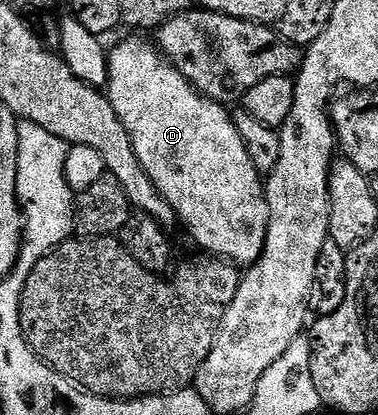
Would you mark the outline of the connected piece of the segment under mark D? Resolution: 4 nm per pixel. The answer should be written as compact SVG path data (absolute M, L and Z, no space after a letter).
M142 36L130 37L134 38L124 39L115 50L111 49L109 51L108 76L110 78L107 80L104 90L109 97L112 108L116 108L116 116L120 116L120 124L124 124L124 128L128 132L130 143L136 152L136 160L140 160L144 172L148 172L148 180L152 180L152 184L156 184L156 188L164 196L164 200L168 200L168 204L174 210L175 219L179 223L183 222L186 225L187 232L194 237L195 244L202 249L199 251L205 252L210 256L217 256L242 268L253 266L257 262L258 257L261 256L262 249L266 243L266 233L270 223L270 209L266 199L263 175L259 174L257 168L254 167L250 159L250 153L244 148L244 140L240 140L240 132L236 132L231 111L223 103L214 102L211 98L206 98L203 94L200 94L197 88L172 63L166 61L153 41L145 42L142 39L145 37Z

